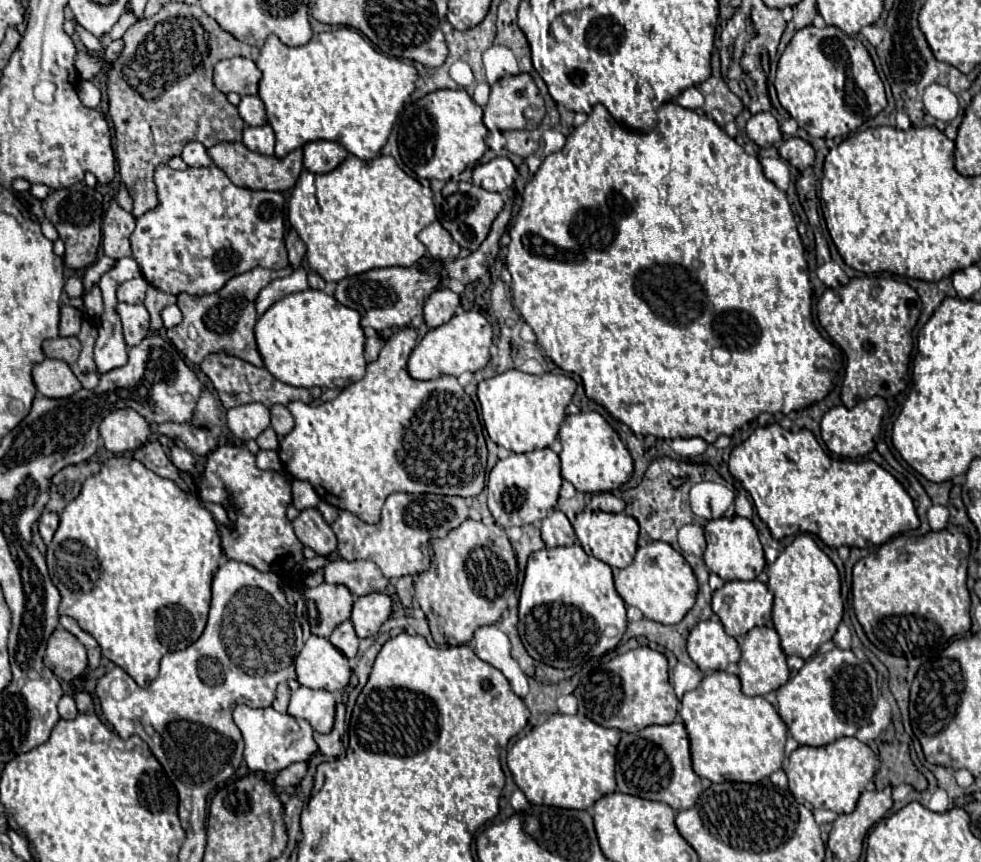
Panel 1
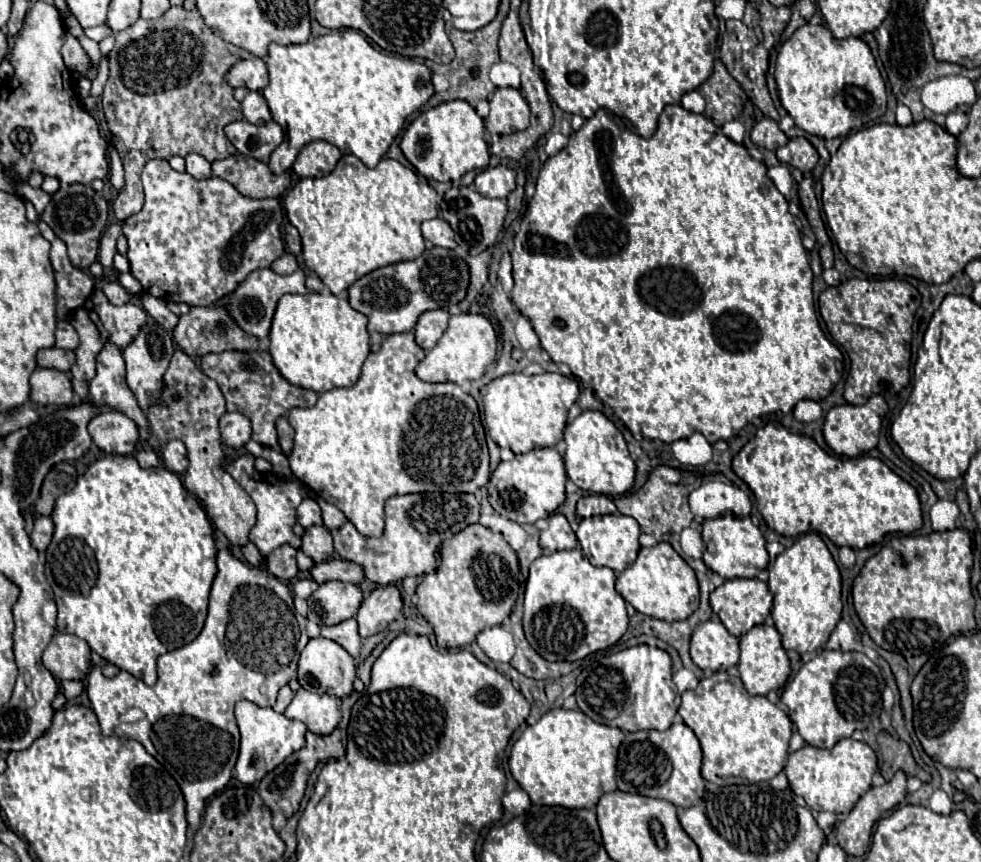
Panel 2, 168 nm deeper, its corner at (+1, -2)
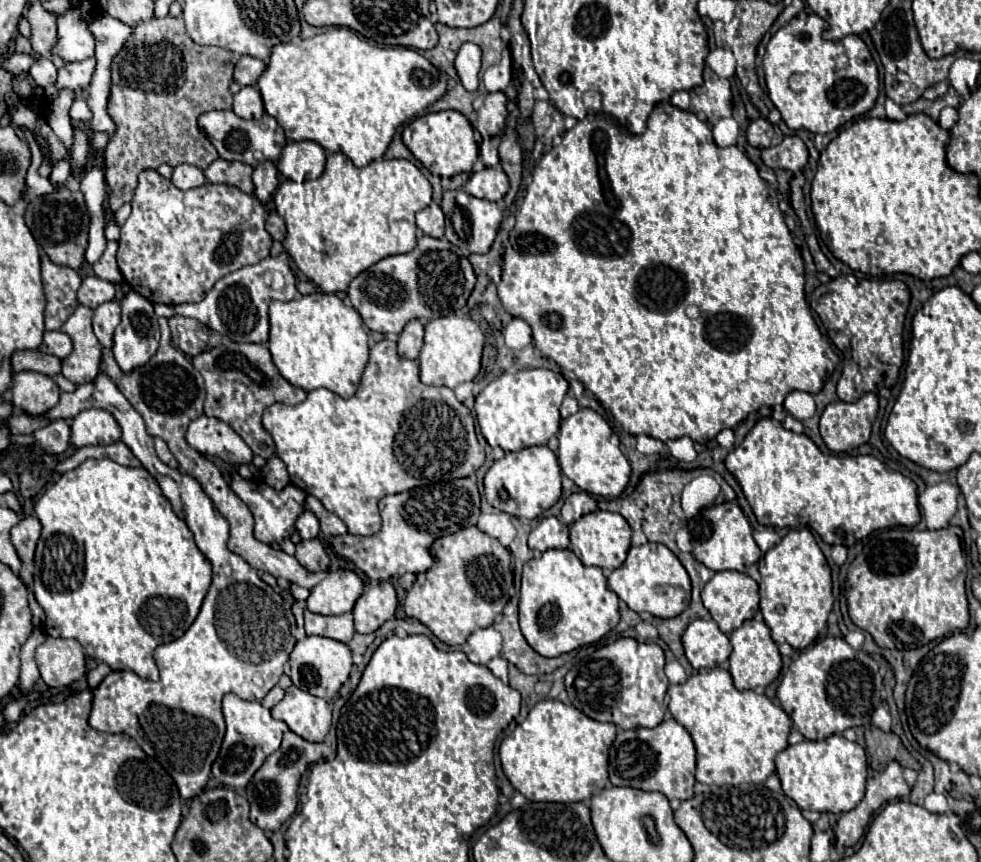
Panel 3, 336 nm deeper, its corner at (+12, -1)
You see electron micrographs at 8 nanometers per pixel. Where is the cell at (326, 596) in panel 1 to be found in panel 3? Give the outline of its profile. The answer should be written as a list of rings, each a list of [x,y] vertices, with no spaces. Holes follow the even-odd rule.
[[[330,571],[316,587],[310,589],[306,609],[318,615],[342,615],[352,611],[356,599],[362,595],[364,583],[354,571]]]

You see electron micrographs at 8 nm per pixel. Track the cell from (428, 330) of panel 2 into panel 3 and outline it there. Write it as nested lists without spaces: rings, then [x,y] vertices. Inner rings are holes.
[[[412,319],[398,337],[398,353],[408,359],[416,359],[424,343],[424,323],[420,319]]]

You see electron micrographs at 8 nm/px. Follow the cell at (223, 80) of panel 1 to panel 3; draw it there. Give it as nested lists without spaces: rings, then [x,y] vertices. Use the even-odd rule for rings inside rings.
[[[244,55],[244,57],[240,57],[240,61],[234,67],[234,81],[240,83],[242,87],[256,85],[256,79],[264,71],[264,67],[266,67],[264,61],[250,57],[250,55]]]

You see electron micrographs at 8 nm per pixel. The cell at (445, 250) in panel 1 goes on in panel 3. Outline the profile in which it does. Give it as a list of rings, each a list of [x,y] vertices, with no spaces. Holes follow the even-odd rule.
[[[430,203],[426,209],[416,213],[416,227],[434,239],[444,239],[444,213],[438,203]]]

